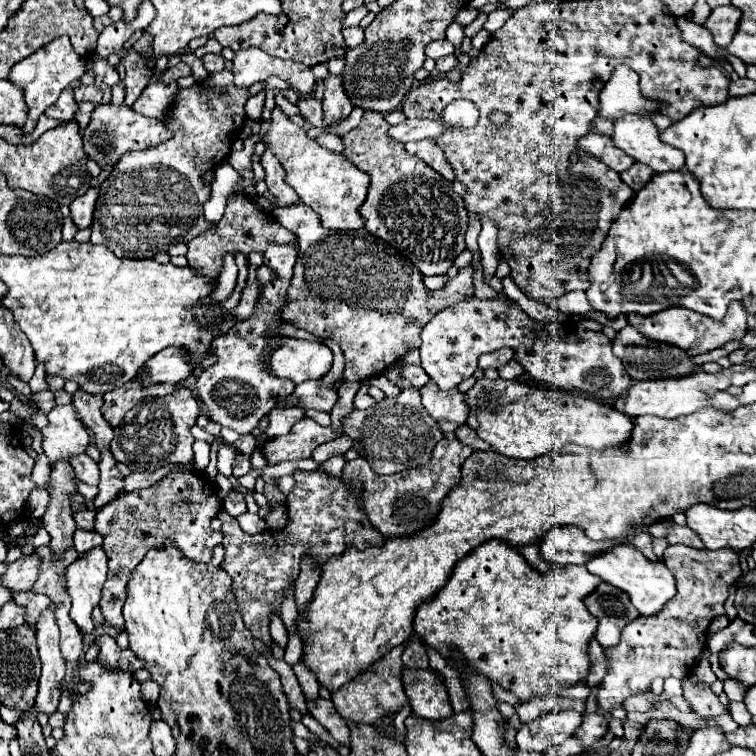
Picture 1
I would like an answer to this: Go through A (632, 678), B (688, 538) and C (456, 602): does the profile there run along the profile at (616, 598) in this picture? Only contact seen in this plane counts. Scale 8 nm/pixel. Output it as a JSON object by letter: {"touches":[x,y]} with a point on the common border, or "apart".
{"A":{"touches":[620,632]},"B":"apart","C":{"touches":[588,609]}}

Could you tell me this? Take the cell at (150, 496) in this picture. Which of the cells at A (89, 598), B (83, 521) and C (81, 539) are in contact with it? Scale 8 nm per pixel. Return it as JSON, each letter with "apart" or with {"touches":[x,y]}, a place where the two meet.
{"A":{"touches":[106,575]},"B":{"touches":[94,519]},"C":{"touches":[100,534]}}

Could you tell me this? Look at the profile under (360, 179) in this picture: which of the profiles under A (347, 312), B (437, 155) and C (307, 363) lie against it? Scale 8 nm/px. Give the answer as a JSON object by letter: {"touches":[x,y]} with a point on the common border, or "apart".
{"A":{"touches":[321,222]},"B":"apart","C":"apart"}

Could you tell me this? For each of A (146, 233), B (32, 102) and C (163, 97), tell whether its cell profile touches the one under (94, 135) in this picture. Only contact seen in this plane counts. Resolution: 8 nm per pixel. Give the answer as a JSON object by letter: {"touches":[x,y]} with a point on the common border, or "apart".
{"A":{"touches":[149,146]},"B":"apart","C":{"touches":[144,114]}}

